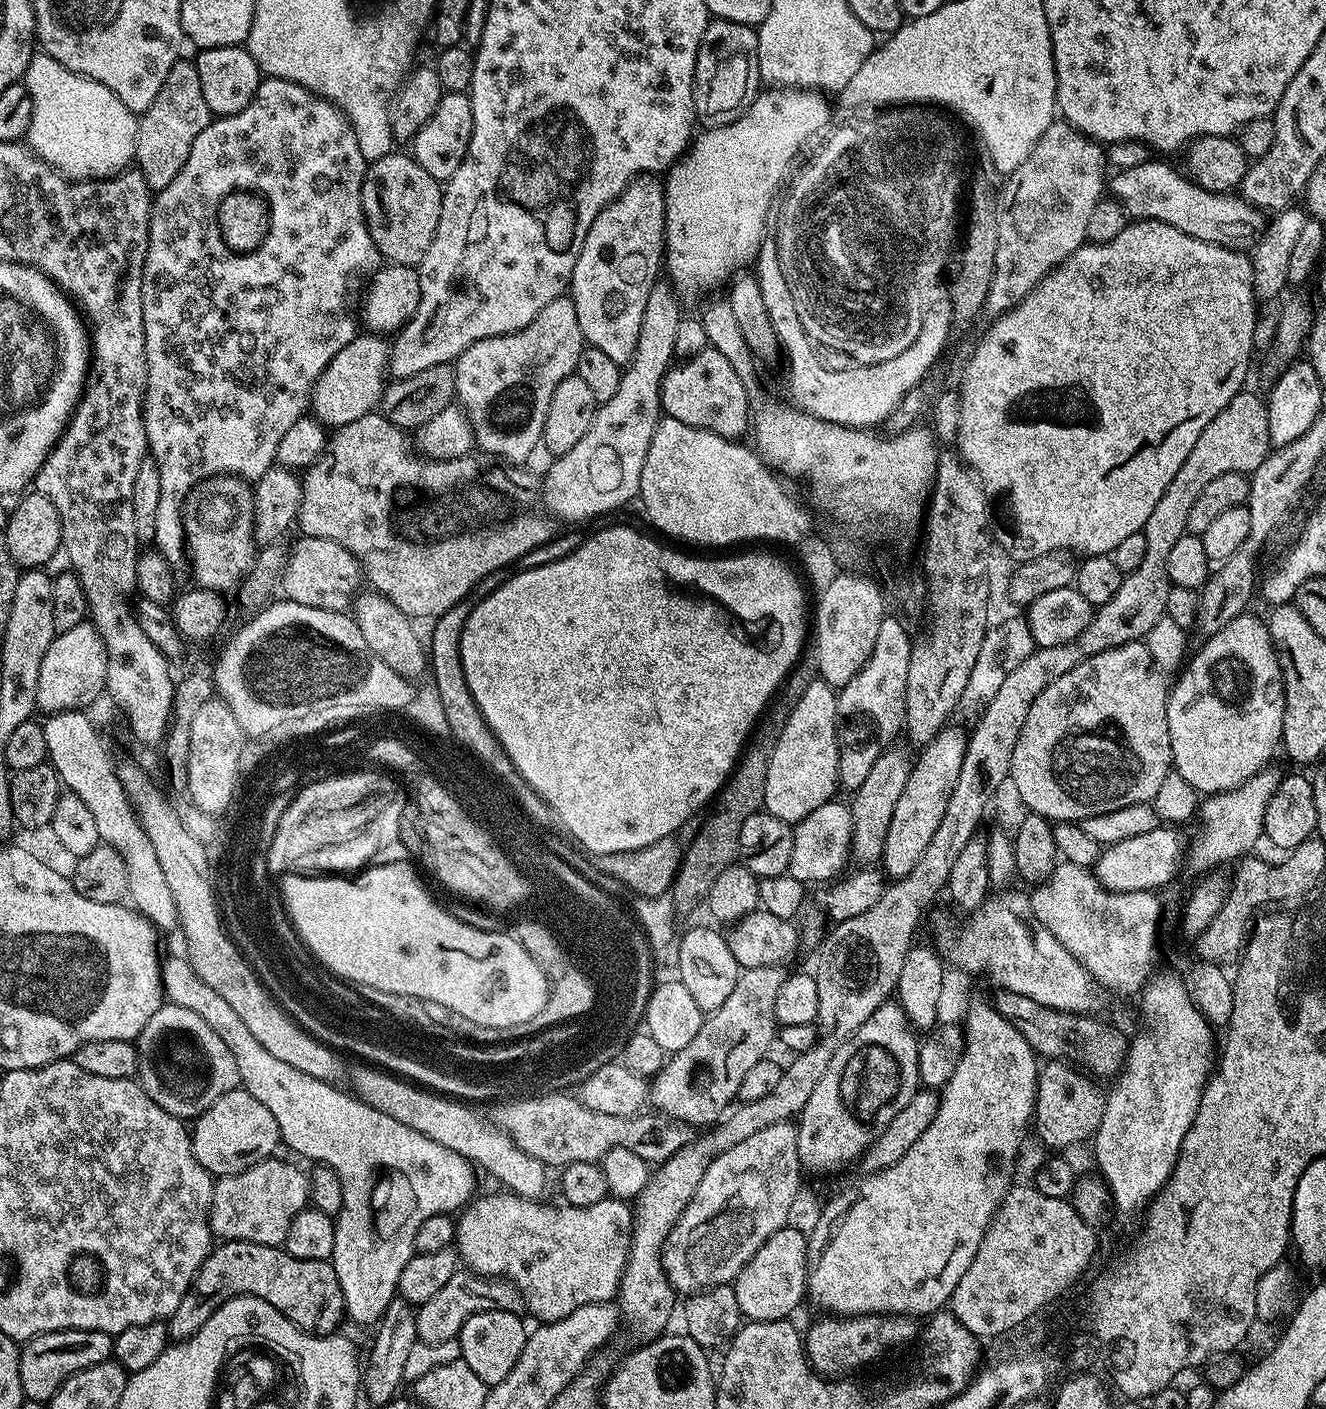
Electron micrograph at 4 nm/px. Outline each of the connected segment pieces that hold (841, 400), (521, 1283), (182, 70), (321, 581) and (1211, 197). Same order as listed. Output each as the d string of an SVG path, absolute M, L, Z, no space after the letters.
M765 239L754 261L754 271L760 278L762 298L766 301L766 310L770 310L770 322L774 322L776 327L783 355L788 355L787 399L803 412L814 414L831 424L844 424L847 428L859 430L872 430L875 424L883 425L902 398L906 398L914 386L929 379L931 372L928 371L935 366L936 359L948 344L948 338L954 333L951 303L929 303L924 309L918 338L914 338L902 354L881 364L827 368L816 357L814 341L802 326L802 318L798 318L798 306L794 302L794 294L790 294L790 286L786 286L786 274L782 274L780 249L775 239Z
M500 1190L500 1193L497 1196L480 1196L477 1195L475 1199L471 1201L459 1213L458 1219L456 1220L456 1238L454 1241L454 1251L462 1261L463 1267L467 1269L469 1272L475 1272L477 1276L486 1276L489 1278L499 1278L501 1280L506 1280L508 1283L514 1285L520 1292L520 1299L526 1305L526 1308L529 1308L530 1311L533 1312L534 1315L537 1316L537 1321L547 1322L549 1320L561 1320L562 1318L566 1318L566 1314L574 1314L574 1310L578 1310L578 1306L586 1306L587 1304L606 1304L609 1303L619 1293L620 1291L620 1279L622 1278L622 1274L624 1273L624 1267L626 1266L626 1262L628 1261L628 1251L630 1250L630 1242L632 1241L632 1221L634 1219L634 1208L631 1203L627 1200L617 1200L615 1198L605 1198L603 1200L599 1200L598 1202L594 1202L594 1206L590 1206L589 1208L573 1208L571 1206L559 1206L560 1208L555 1208L552 1204L544 1204L545 1202L541 1202L539 1199L528 1200L526 1197L513 1195L512 1192L508 1190Z
M181 58L170 66L170 74L166 74L166 82L162 82L162 90L158 90L158 98L142 113L136 130L135 167L144 176L153 193L158 193L170 182L182 166L186 166L186 158L190 158L190 146L194 146L194 138L206 130L213 120L210 106L206 106L206 98L202 95L202 81L198 78L198 70L191 59Z
M301 535L297 544L291 545L288 565L285 566L283 595L294 602L302 602L302 606L318 606L322 610L342 612L353 607L353 603L361 591L360 576L362 580L362 565L356 556L346 550L338 542L318 538L317 536Z
M1152 158L1145 164L1140 164L1137 168L1128 168L1125 172L1120 172L1116 177L1111 177L1110 192L1115 199L1119 200L1125 213L1136 220L1157 220L1166 222L1174 226L1174 230L1182 230L1182 234L1190 234L1190 238L1198 238L1202 242L1217 244L1223 248L1233 250L1248 250L1260 239L1266 228L1265 213L1253 207L1252 204L1245 203L1234 194L1223 192L1207 192L1204 188L1199 188L1183 171L1175 172L1168 164L1163 164L1163 159Z

